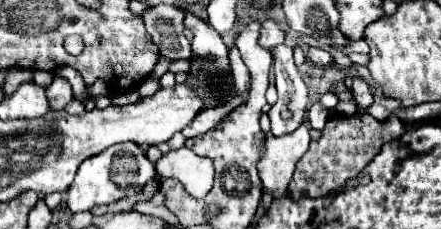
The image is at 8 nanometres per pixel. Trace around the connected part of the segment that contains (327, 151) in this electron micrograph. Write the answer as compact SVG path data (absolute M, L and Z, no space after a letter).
M355 114L351 118L329 118L319 142L311 142L309 150L299 158L293 180L289 184L289 198L321 198L335 190L341 190L349 178L355 178L363 168L379 154L381 146L403 136L405 126L399 118L391 116L385 122L377 122L371 116Z

